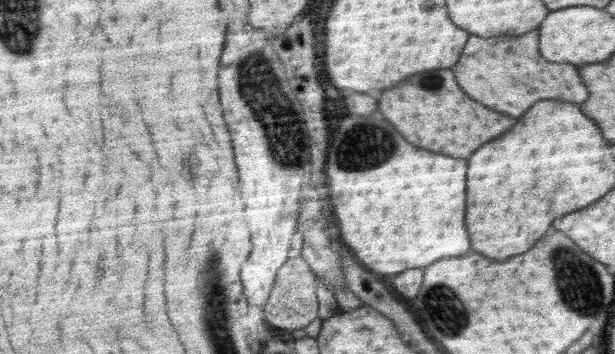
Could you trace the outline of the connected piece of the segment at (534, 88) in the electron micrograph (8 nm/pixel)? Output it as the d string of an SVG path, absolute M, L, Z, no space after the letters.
M535 29L535 32L515 38L509 36L485 38L471 35L469 38L471 44L469 42L466 44L467 52L463 52L463 60L459 60L459 64L455 64L451 72L459 76L459 84L463 84L463 88L467 88L467 92L471 92L475 100L483 100L487 108L499 108L499 112L507 112L509 116L523 116L525 110L539 100L563 100L573 104L585 102L589 92L581 84L575 66L555 62L549 64L539 56L537 50L539 34L541 33L538 29Z

